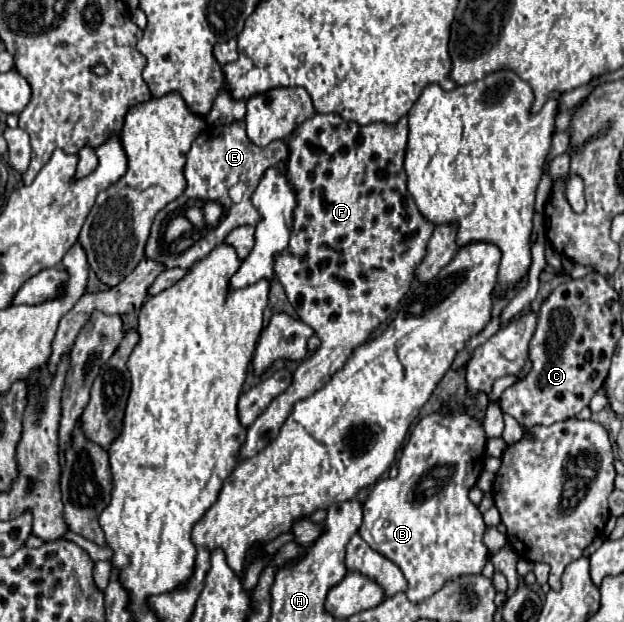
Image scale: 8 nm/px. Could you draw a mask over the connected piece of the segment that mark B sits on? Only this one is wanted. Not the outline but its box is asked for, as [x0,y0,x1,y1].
[358,411,488,603]

